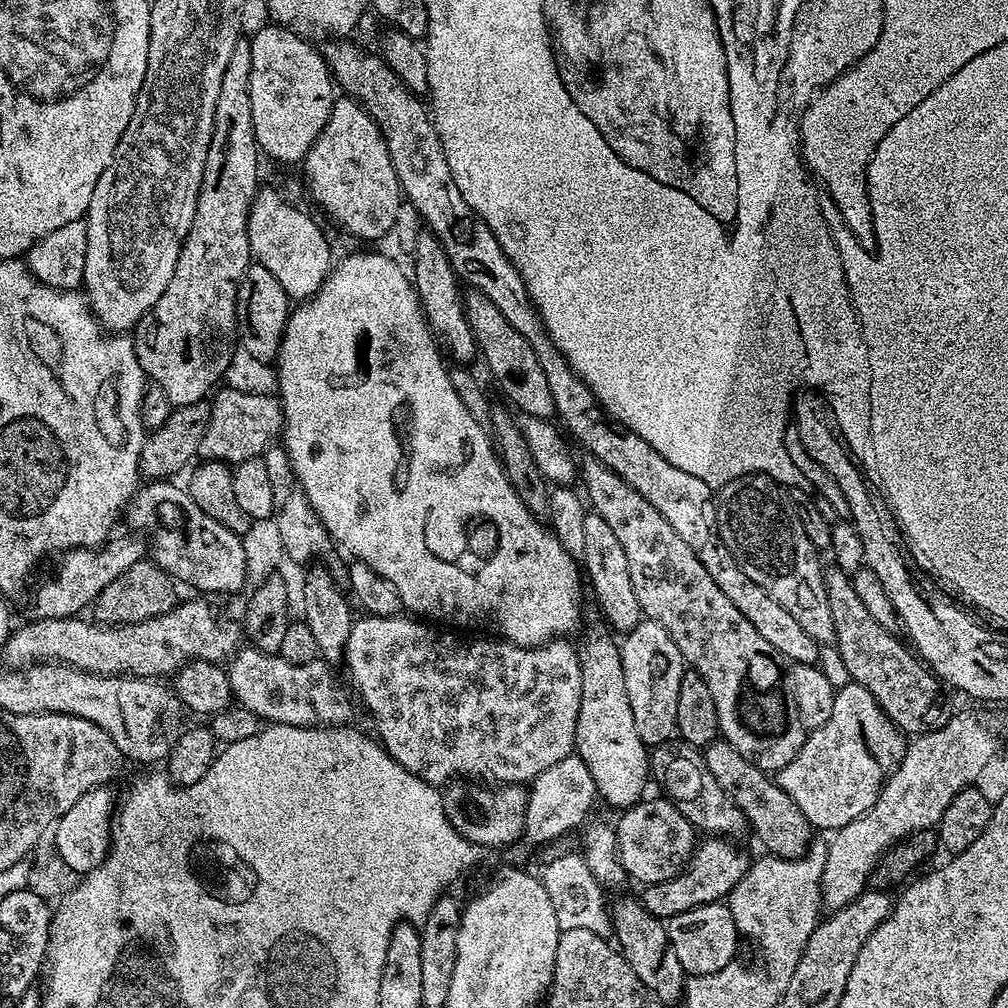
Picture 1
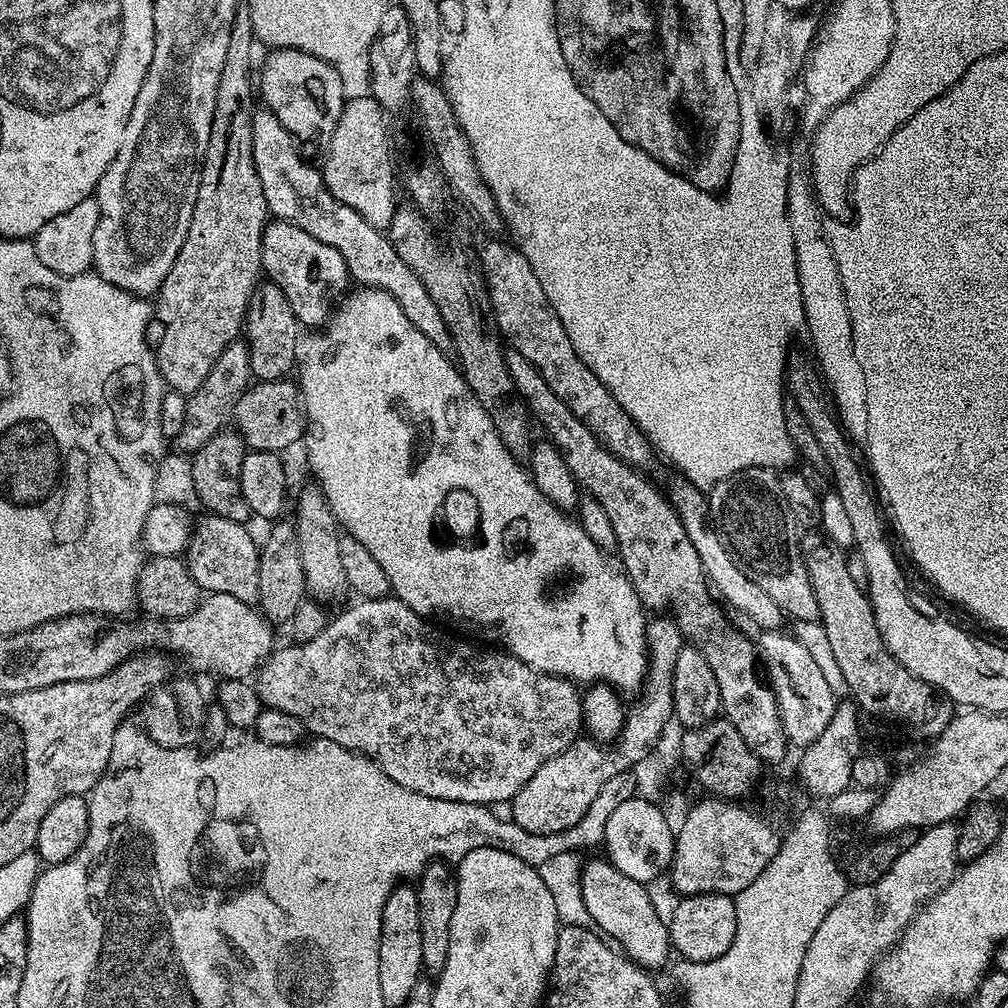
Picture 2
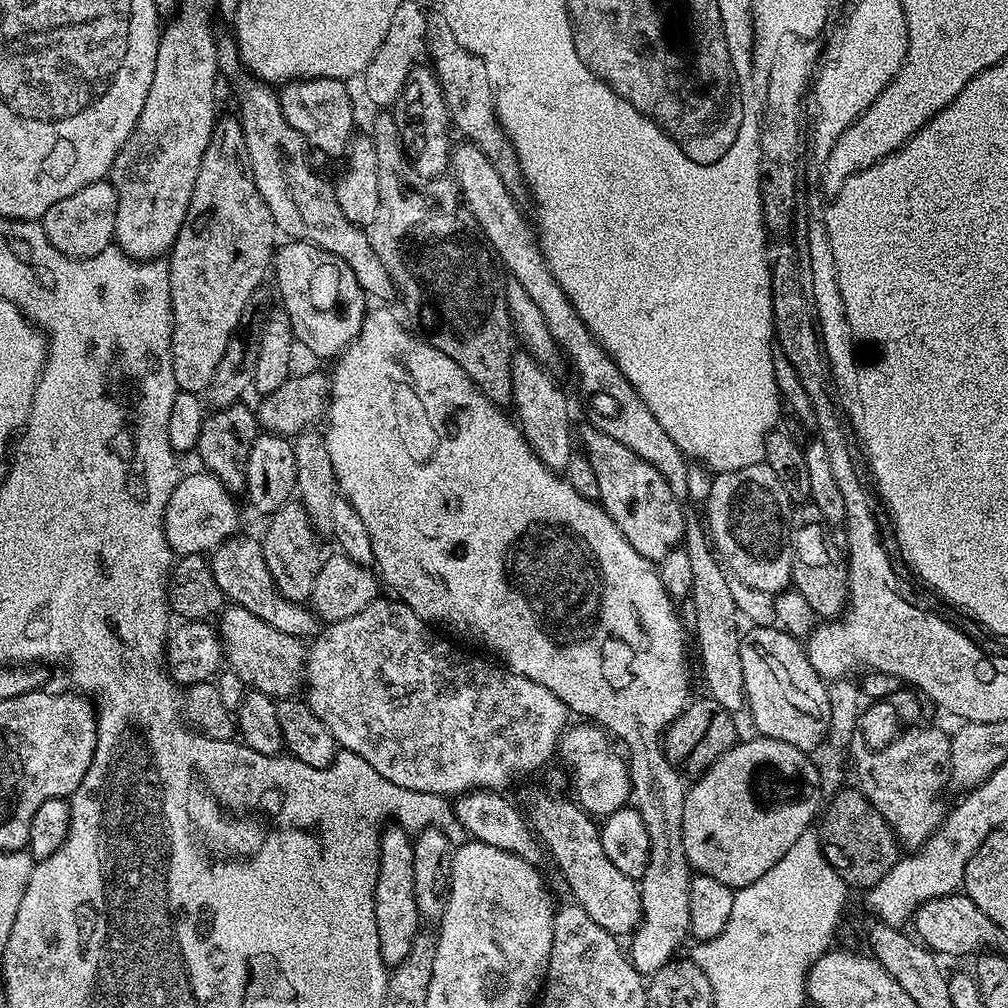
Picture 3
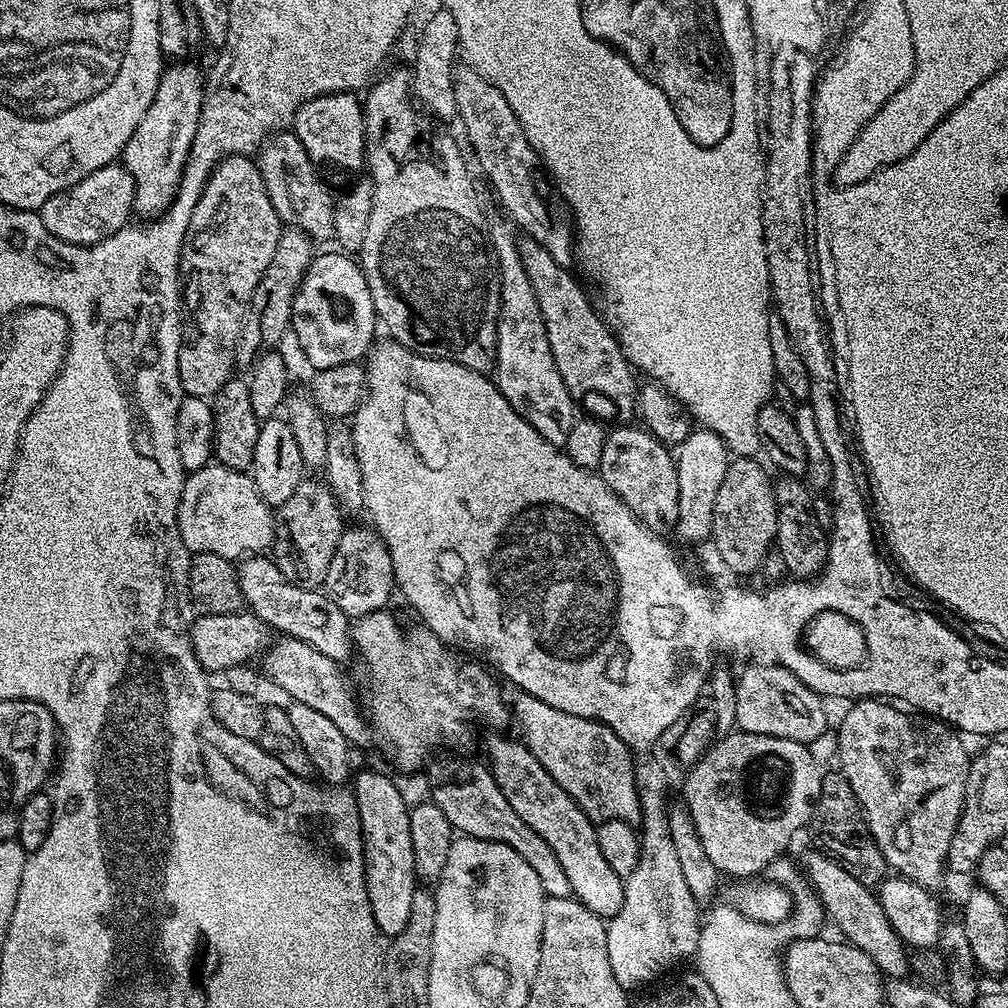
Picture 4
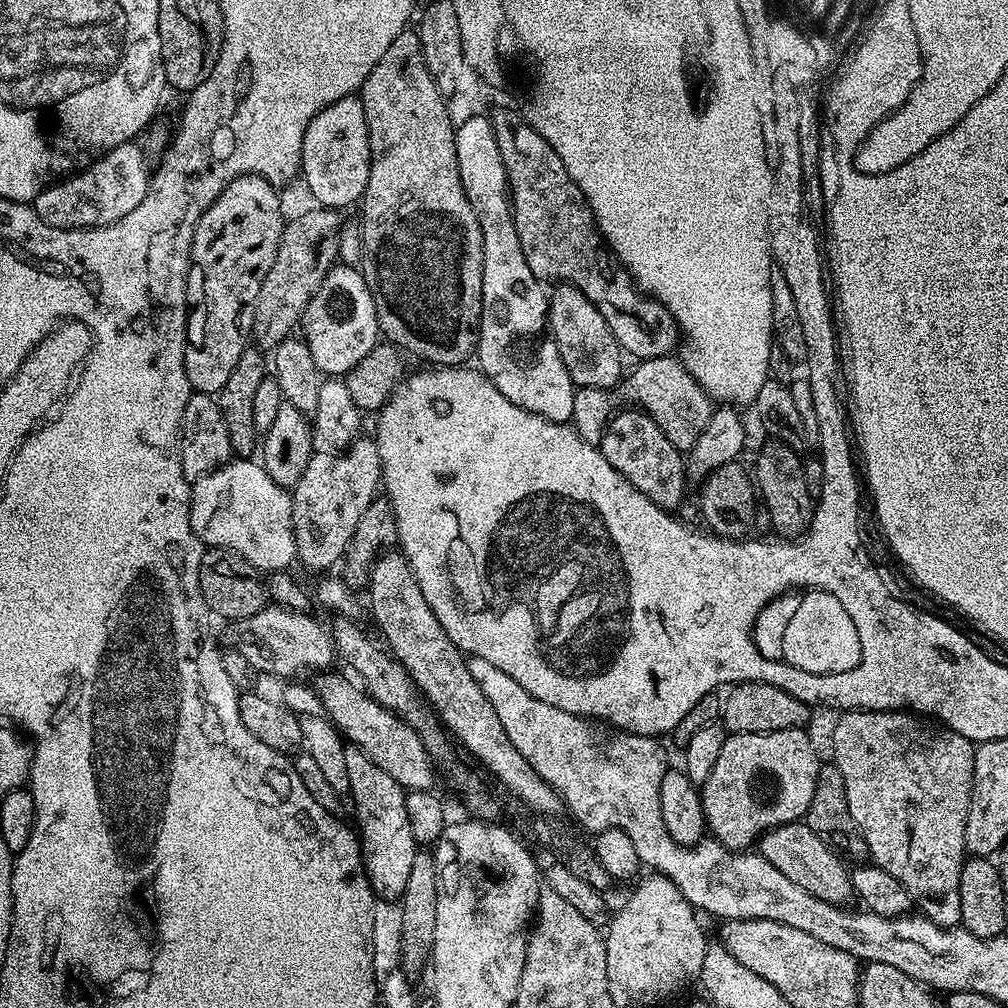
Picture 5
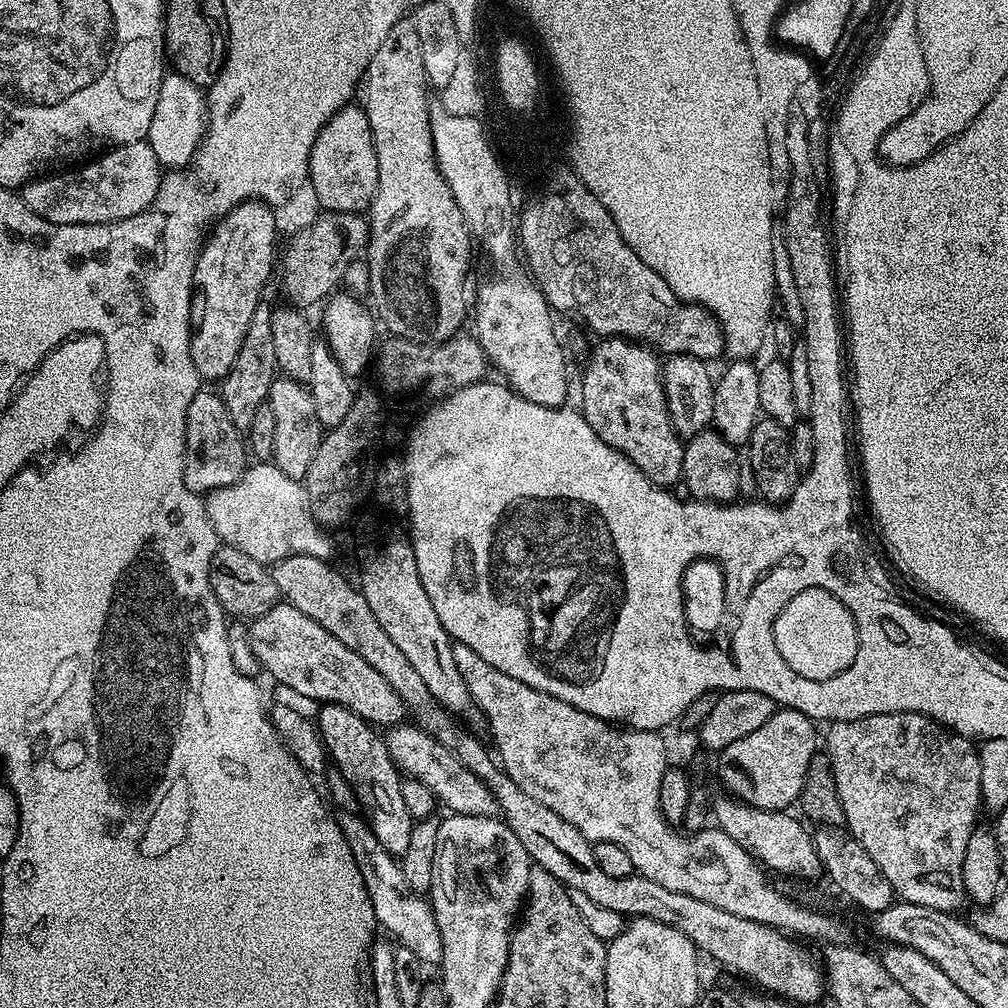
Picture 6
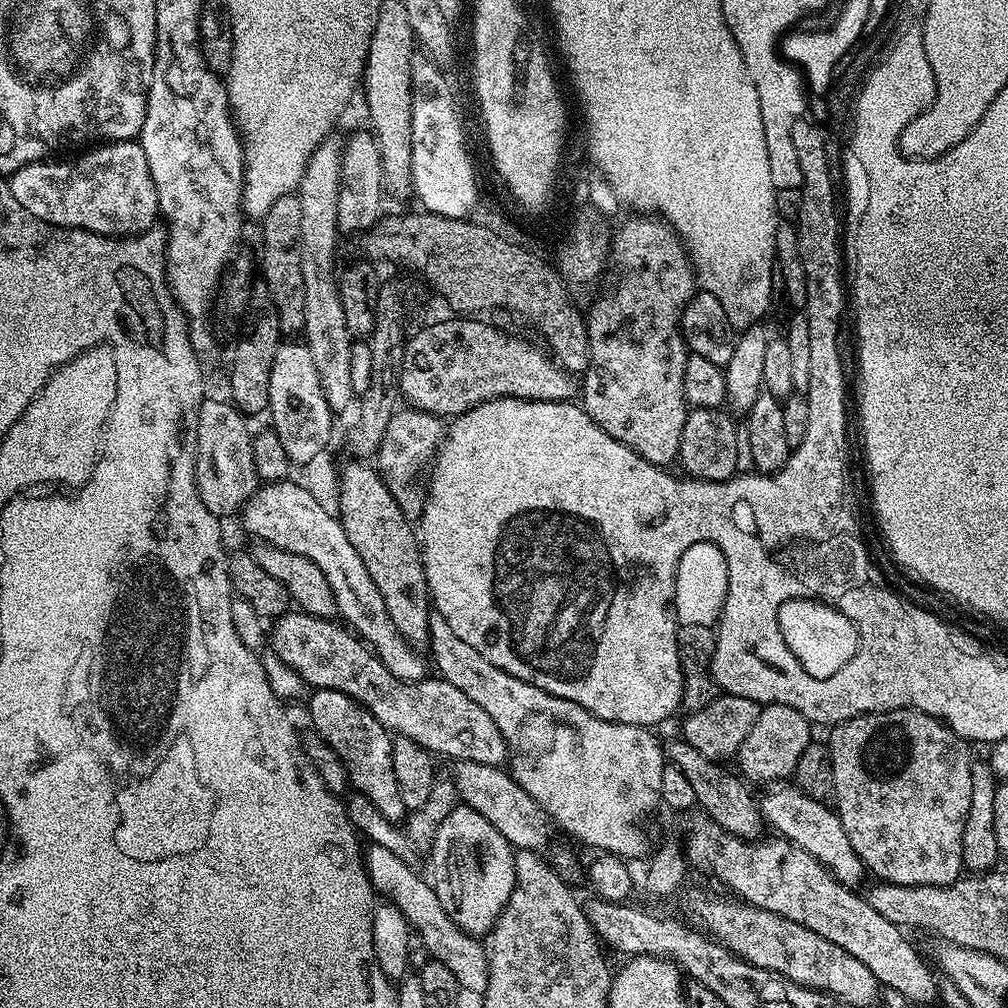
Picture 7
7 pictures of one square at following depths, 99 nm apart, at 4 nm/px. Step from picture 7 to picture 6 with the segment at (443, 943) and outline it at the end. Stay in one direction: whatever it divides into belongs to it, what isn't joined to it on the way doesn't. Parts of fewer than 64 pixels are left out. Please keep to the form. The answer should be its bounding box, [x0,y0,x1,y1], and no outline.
[335,809,442,965]

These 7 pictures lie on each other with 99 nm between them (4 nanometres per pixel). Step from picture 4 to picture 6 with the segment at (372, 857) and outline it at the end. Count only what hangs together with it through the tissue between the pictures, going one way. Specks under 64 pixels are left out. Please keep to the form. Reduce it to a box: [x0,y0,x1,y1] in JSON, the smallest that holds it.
[314,704,414,858]

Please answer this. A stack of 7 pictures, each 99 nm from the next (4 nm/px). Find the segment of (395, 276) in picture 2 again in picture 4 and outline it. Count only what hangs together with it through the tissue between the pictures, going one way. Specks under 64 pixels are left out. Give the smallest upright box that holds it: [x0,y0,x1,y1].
[258,130,334,241]

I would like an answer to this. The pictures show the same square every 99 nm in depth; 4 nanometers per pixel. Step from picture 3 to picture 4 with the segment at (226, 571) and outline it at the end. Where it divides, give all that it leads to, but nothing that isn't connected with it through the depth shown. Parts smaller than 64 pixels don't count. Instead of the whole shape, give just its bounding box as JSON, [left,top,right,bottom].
[236,554,353,662]

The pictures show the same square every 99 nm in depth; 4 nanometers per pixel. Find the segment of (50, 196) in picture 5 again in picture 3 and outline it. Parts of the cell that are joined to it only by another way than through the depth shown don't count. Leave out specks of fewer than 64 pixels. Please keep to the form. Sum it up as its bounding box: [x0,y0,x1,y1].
[42,179,117,260]

